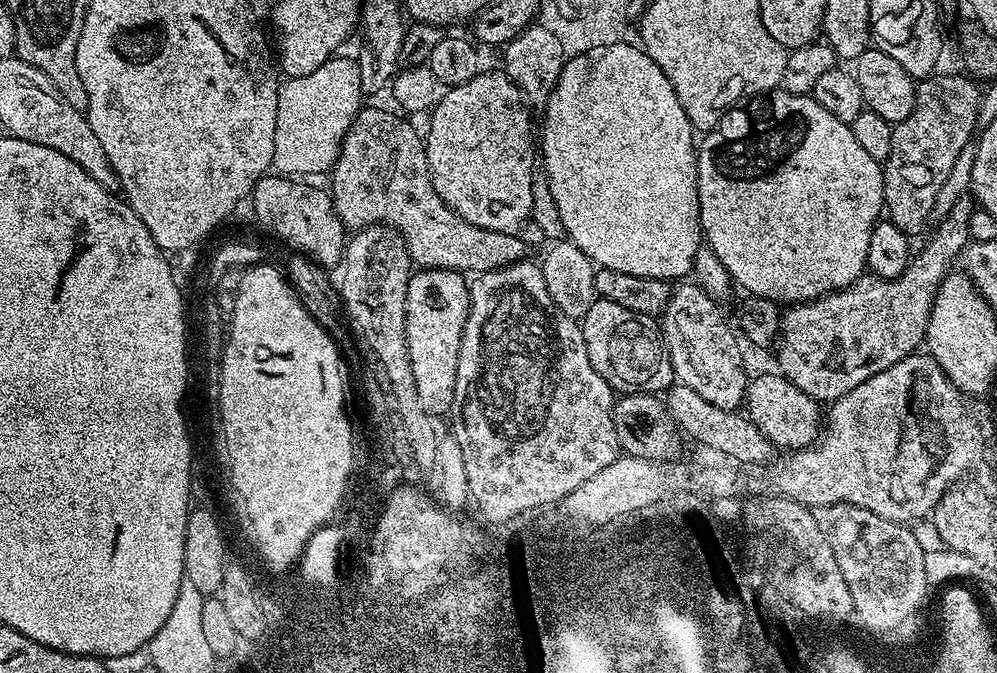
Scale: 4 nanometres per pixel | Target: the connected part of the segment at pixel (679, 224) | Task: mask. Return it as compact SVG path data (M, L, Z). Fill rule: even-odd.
M618 44L598 46L597 49L586 50L577 56L567 57L562 74L558 74L558 91L549 104L544 105L542 131L544 139L538 143L538 152L542 157L542 172L548 177L550 194L554 194L554 206L558 206L558 214L562 217L565 237L575 243L592 260L594 265L610 270L620 270L625 274L649 276L669 282L679 281L692 271L695 256L702 248L700 231L700 203L698 202L698 174L696 173L697 145L692 144L694 129L690 118L686 118L686 110L682 110L682 102L678 102L678 94L662 74L662 70L650 58L643 48Z

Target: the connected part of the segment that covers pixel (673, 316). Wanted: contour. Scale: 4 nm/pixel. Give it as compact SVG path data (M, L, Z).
M679 283L660 315L661 339L670 354L673 377L679 383L690 386L698 398L706 398L718 410L735 412L744 404L750 372L744 369L742 350L719 308L696 283Z

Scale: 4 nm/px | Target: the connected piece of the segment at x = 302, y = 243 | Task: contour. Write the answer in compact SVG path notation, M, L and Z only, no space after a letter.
M286 175L280 180L266 180L257 188L256 208L259 208L260 217L269 227L276 228L284 239L291 240L297 247L312 252L323 261L323 269L332 270L343 259L346 229L332 205L331 195L312 184L315 183L301 182Z

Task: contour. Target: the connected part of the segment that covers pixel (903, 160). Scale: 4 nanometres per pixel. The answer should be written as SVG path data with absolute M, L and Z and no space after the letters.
M933 74L917 83L914 110L893 127L890 154L882 164L887 219L909 238L916 238L924 227L929 227L928 219L936 208L936 199L951 178L956 159L963 154L968 139L970 144L977 131L975 120L981 102L981 85L967 74L940 75Z

